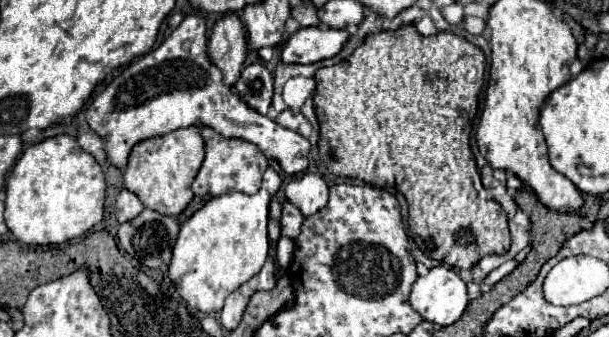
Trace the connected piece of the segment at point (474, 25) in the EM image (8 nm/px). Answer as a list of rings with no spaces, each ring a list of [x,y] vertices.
[[[465,17],[463,25],[471,35],[483,35],[483,31],[485,31],[485,21],[479,17]]]

